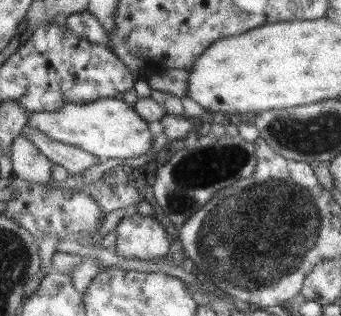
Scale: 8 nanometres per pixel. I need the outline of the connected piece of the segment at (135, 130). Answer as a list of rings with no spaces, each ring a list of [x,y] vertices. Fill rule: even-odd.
[[[118,97],[100,98],[85,104],[62,104],[53,112],[32,112],[26,125],[37,127],[49,138],[80,148],[99,160],[135,158],[145,154],[154,132],[154,127],[141,120],[132,105],[125,104]]]

